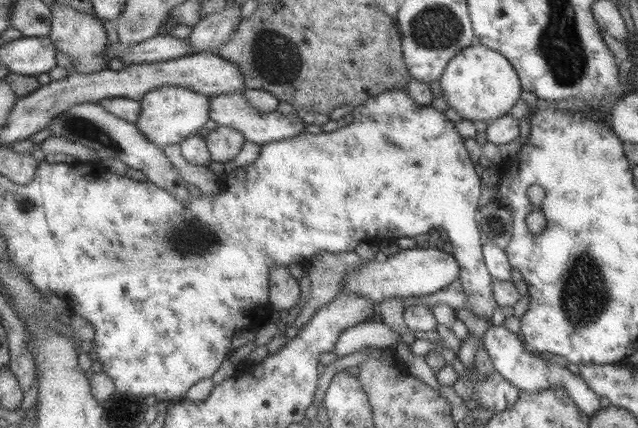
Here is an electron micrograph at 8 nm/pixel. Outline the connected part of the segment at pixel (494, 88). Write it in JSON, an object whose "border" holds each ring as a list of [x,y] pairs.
{"border":[[[477,42],[460,49],[449,59],[437,83],[448,109],[455,110],[463,120],[472,123],[488,122],[510,114],[521,93],[517,73],[505,57]]]}

